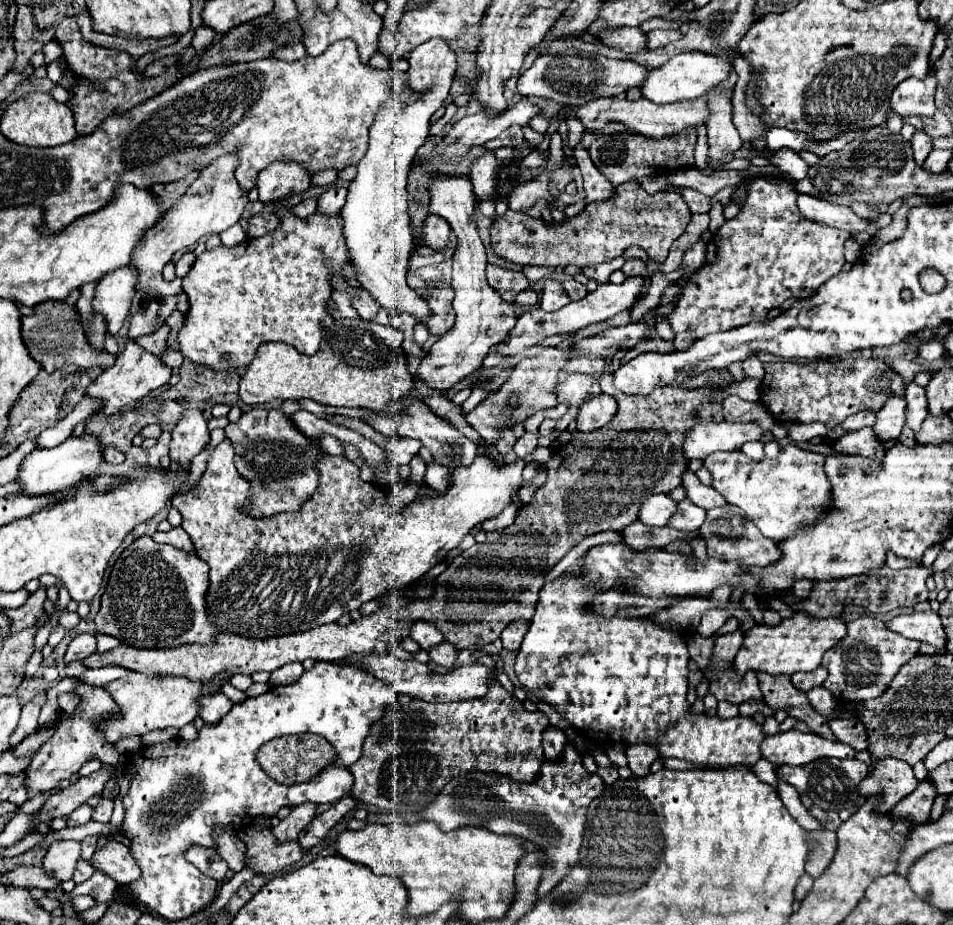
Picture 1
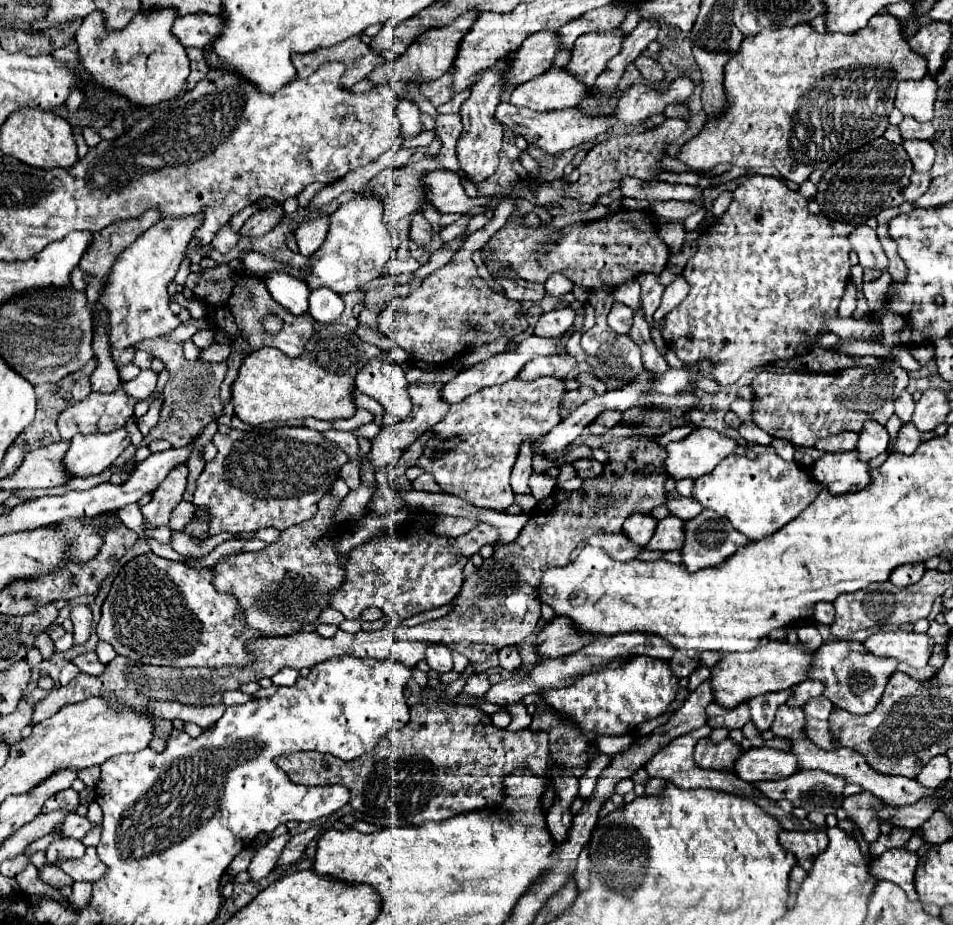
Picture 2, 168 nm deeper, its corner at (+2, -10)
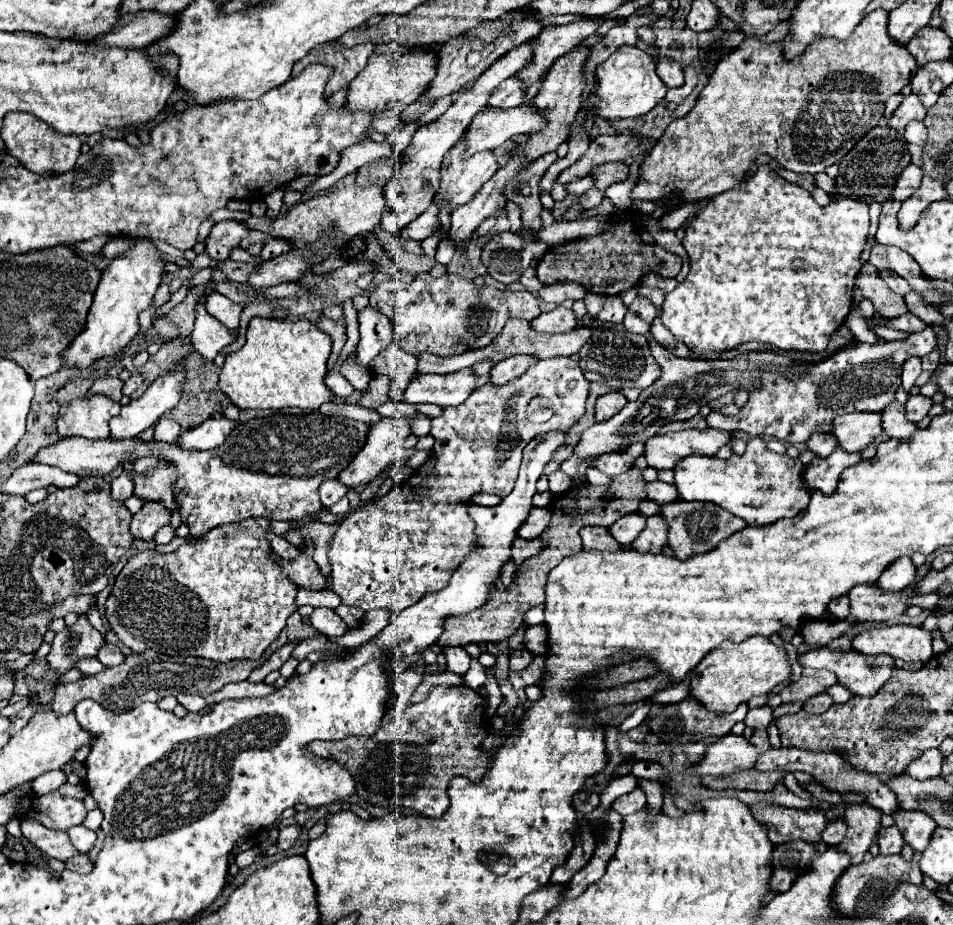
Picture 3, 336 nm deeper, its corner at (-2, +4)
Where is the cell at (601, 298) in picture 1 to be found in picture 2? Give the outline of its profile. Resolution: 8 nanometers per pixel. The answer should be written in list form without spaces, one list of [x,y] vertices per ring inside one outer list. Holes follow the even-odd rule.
[[[531,334],[529,338],[525,338],[517,350],[513,352],[503,352],[503,354],[495,354],[491,356],[489,360],[481,362],[481,364],[475,364],[473,368],[467,368],[463,372],[459,372],[453,380],[449,380],[443,388],[441,388],[441,398],[449,404],[455,404],[455,402],[461,402],[465,400],[467,396],[487,388],[487,386],[497,386],[497,384],[505,384],[509,382],[511,378],[515,378],[519,374],[519,370],[529,362],[533,360],[535,356],[549,356],[549,354],[555,354],[557,350],[557,344],[551,340],[551,338],[537,338],[535,334]]]

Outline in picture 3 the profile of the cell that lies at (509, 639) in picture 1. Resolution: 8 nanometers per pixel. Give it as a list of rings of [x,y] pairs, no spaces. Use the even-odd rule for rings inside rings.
[[[521,648],[521,650],[513,650],[509,654],[509,668],[511,670],[523,670],[529,662],[531,662],[533,654],[527,650],[527,648]]]

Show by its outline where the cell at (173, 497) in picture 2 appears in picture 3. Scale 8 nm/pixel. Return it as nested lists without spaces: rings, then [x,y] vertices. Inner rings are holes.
[[[145,502],[143,508],[133,516],[131,532],[135,538],[151,540],[161,526],[169,524],[169,520],[171,520],[171,510],[165,508],[161,502]]]

